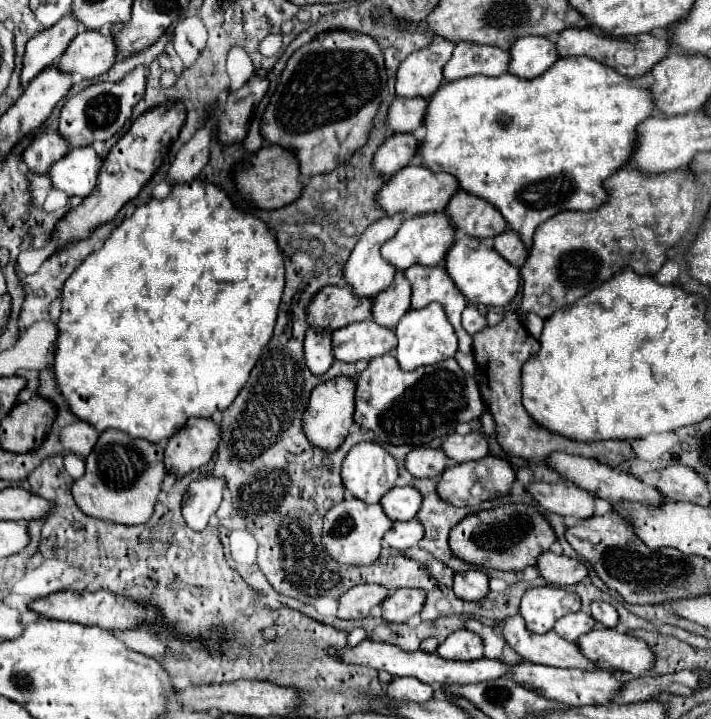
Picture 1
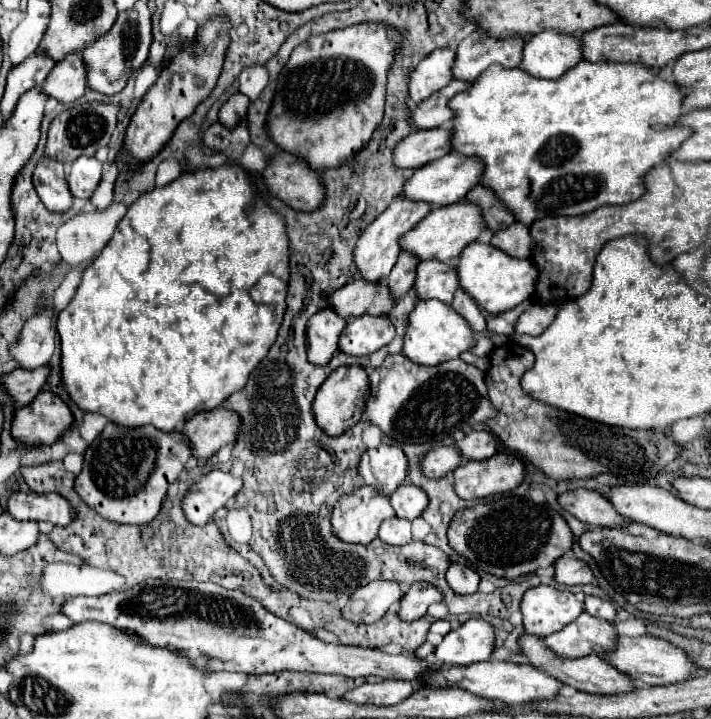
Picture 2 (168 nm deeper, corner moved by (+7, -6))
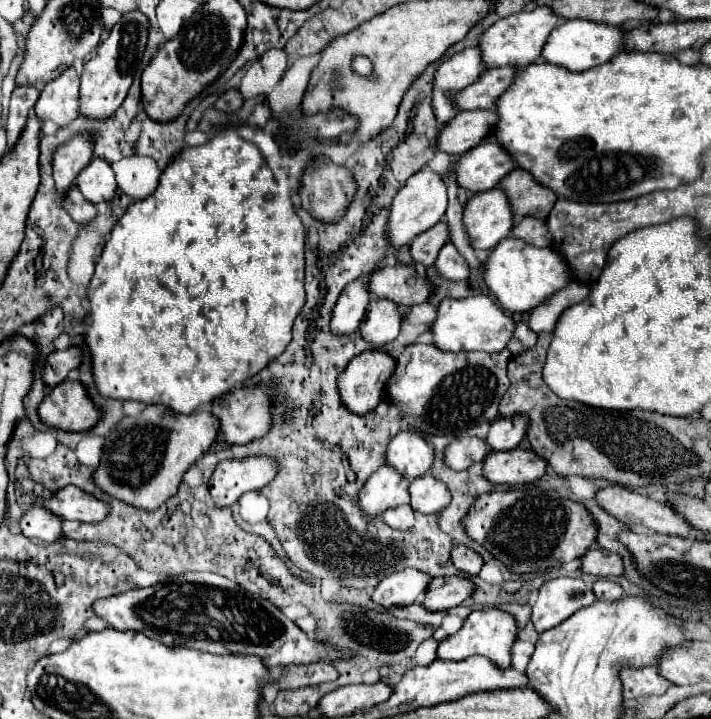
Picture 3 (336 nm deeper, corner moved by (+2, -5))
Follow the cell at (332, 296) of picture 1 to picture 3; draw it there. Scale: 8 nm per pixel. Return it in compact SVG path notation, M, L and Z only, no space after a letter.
M397 263L377 269L375 275L371 275L369 289L375 297L391 299L397 305L413 307L425 303L433 295L435 285L427 277L419 277L411 265Z

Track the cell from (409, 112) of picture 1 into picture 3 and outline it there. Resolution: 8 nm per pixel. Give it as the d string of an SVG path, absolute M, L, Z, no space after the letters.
M497 67L485 71L477 83L465 87L455 95L455 105L459 111L473 109L495 109L497 99L511 87L519 67Z

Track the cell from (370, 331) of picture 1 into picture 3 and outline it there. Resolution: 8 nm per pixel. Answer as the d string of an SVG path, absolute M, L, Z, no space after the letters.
M371 299L365 317L359 325L359 333L363 339L381 347L389 341L395 341L401 327L401 311L393 301L387 299Z

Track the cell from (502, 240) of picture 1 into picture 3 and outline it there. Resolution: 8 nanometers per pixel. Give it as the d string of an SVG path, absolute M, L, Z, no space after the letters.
M523 217L519 223L515 223L511 235L521 237L525 243L535 245L535 247L549 247L551 245L551 233L549 233L545 219Z

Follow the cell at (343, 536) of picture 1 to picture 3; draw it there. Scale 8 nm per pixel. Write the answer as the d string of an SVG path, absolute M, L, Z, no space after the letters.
M381 465L359 493L359 505L369 515L381 515L389 507L409 503L409 479L389 465Z

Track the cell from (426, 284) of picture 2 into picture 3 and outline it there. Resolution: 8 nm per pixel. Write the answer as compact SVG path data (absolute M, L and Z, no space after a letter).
M447 243L441 247L439 257L435 261L435 267L439 271L439 275L443 275L449 281L461 281L461 279L469 279L471 269L469 263L465 261L465 257L455 249L453 243Z

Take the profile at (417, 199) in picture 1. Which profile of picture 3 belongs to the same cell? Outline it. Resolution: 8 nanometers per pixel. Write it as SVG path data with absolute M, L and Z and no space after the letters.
M487 139L467 151L455 165L457 183L467 191L489 191L515 169L513 157L495 141Z

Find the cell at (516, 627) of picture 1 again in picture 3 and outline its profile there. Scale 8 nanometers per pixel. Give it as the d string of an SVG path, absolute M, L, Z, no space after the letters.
M639 667L621 671L625 699L637 699L643 695L663 695L673 683L659 675L657 667Z

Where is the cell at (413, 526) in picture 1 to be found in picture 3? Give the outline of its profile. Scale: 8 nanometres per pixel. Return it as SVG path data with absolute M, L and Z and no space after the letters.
M403 505L403 507L393 507L393 509L387 509L383 513L383 521L393 527L393 529L411 529L415 519L413 519L413 509L411 505Z

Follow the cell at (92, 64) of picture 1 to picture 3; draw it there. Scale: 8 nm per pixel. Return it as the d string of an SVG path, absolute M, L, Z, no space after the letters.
M73 67L43 87L35 105L35 117L41 123L53 121L59 127L79 117L79 75Z

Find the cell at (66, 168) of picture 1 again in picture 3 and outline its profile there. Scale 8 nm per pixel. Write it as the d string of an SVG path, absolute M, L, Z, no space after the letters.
M93 159L87 169L83 169L77 177L79 191L83 197L91 203L109 203L115 197L117 191L117 181L111 165L103 159Z

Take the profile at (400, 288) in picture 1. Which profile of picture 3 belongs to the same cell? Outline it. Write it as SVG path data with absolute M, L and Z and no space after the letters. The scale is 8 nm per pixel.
M439 221L435 227L419 233L411 243L411 255L415 263L423 263L425 267L433 265L437 259L439 249L449 241L449 227L447 223Z

